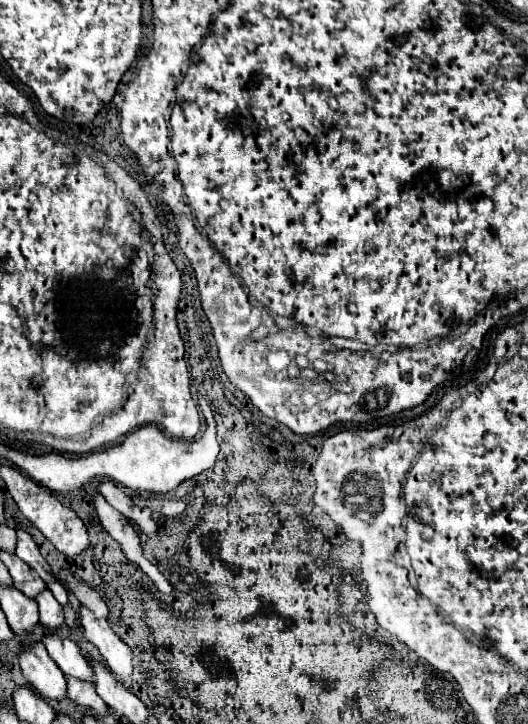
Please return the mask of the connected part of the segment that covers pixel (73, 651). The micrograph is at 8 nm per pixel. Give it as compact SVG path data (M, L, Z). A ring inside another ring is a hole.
M50 634L44 638L44 646L46 646L50 658L58 664L58 668L66 676L94 684L94 670L88 664L88 660L80 654L80 648L72 640Z

